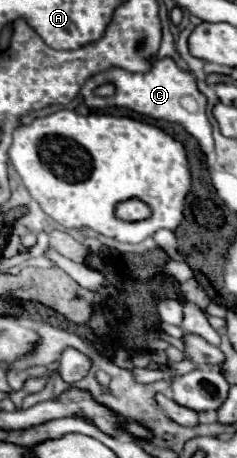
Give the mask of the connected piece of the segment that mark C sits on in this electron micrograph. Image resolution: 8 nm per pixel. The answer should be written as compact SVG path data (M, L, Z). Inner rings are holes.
M155 58L149 74L147 72L127 72L123 68L103 70L103 72L91 76L83 84L81 96L91 110L117 106L117 108L127 108L127 110L133 110L137 114L149 116L153 120L175 122L175 124L183 126L199 142L199 146L205 154L209 154L213 150L213 136L211 136L213 126L207 118L207 96L197 88L197 78L189 70L181 70L175 64L175 60L171 60L171 58ZM103 82L115 82L117 92L113 96L107 96L107 98L95 96L93 88L97 88Z

